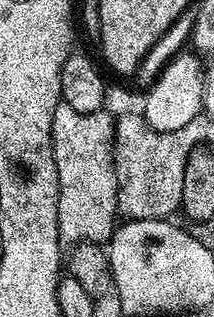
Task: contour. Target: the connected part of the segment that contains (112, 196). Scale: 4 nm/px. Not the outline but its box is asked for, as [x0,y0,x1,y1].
[52,103,118,247]

